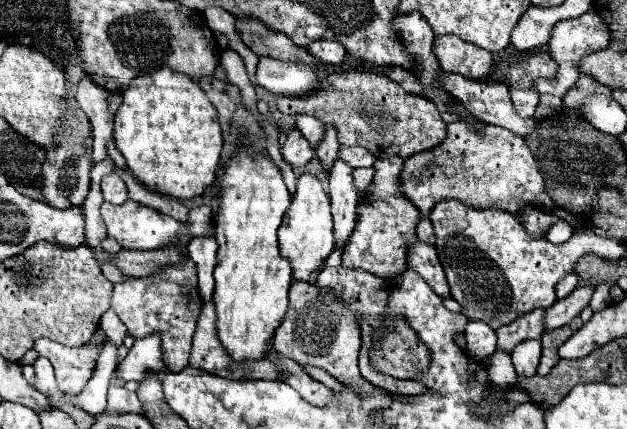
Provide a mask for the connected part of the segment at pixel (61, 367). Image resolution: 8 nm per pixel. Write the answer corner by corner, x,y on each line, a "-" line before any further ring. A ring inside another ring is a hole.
39,338
33,346
41,356
49,358
55,368
55,378
59,390
65,394
79,394
83,386
89,382
95,370
95,362
99,356
99,346
79,346
65,348
53,340

